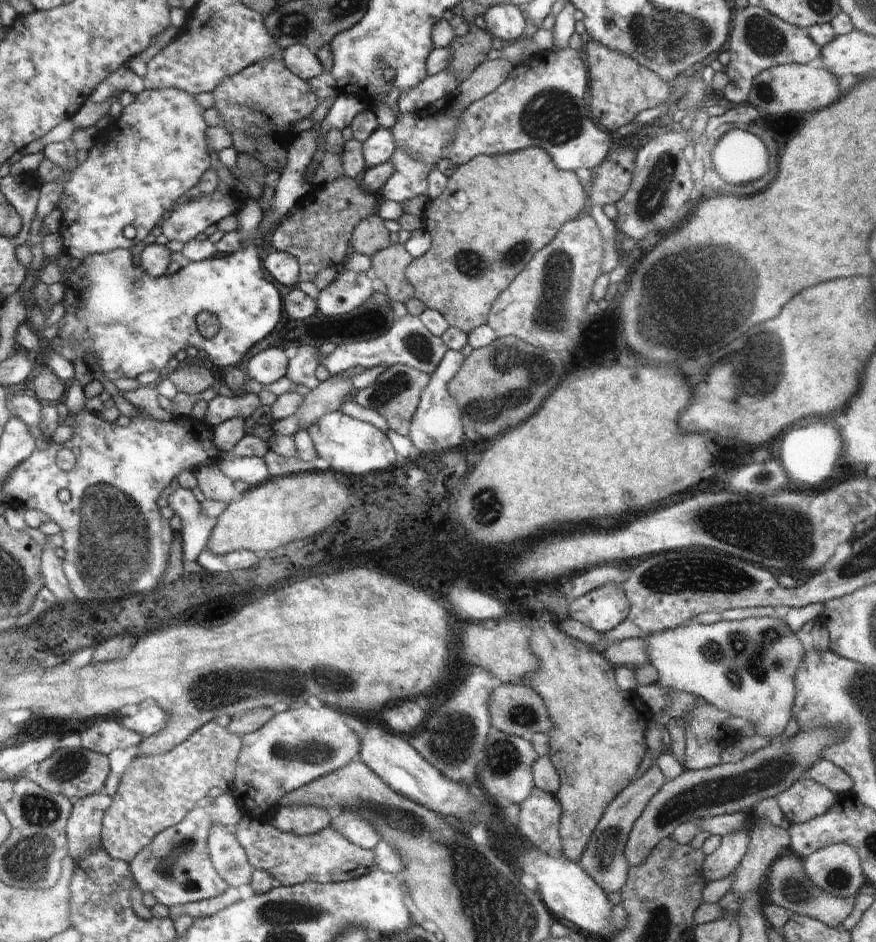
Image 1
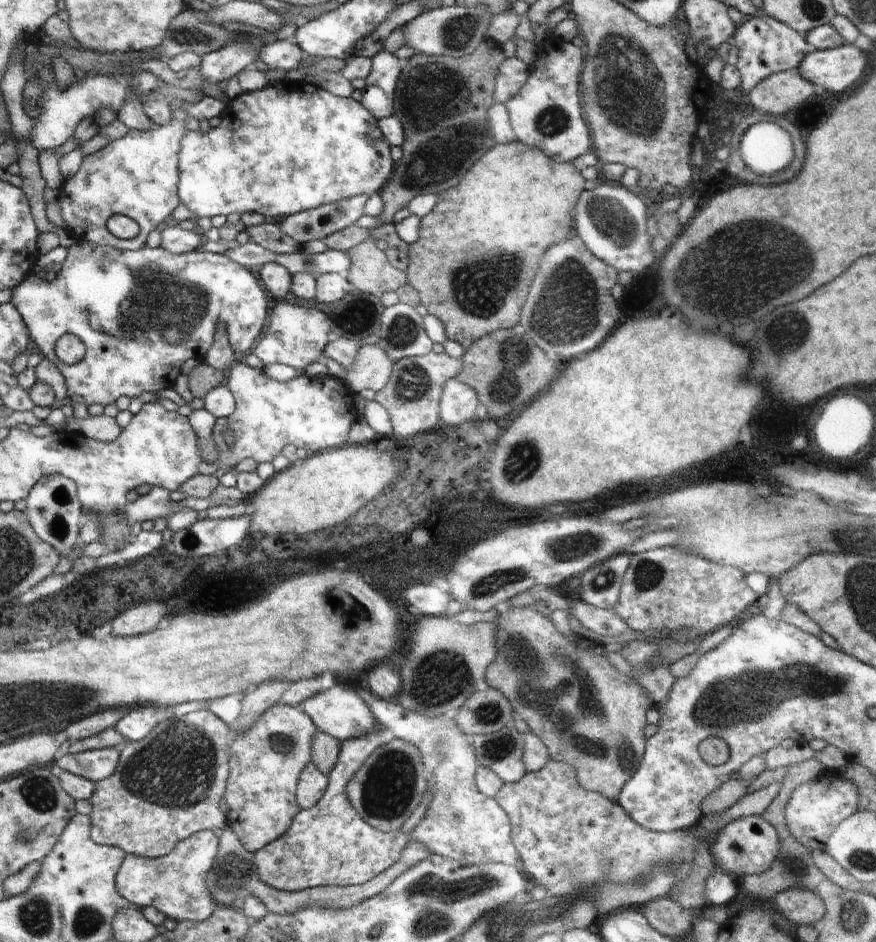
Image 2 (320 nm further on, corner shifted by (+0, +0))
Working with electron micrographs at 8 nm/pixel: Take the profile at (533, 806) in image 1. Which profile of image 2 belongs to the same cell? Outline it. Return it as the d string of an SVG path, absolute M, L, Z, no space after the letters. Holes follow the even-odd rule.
M549 760L540 770L526 772L518 782L504 783L493 799L510 819L512 844L519 854L519 867L525 876L531 879L533 885L543 888L548 897L570 897L574 900L577 893L587 890L589 898L595 903L596 920L600 920L619 909L638 910L653 900L668 897L677 883L691 875L701 843L710 843L717 830L741 816L761 815L778 796L781 786L782 782L771 783L744 795L719 814L705 814L692 827L668 832L644 828L630 818L620 803L599 792L583 789L578 784L575 768L562 761Z

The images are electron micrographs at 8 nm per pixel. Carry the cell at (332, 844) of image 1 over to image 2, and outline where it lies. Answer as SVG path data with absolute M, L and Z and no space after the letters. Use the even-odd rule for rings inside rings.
M380 724L375 733L340 743L337 762L327 774L328 786L320 800L310 808L300 810L284 836L253 853L262 881L281 891L301 891L326 885L361 885L377 877L401 857L409 836L399 830L385 833L370 826L360 818L345 791L347 782L372 751L394 738L392 730Z

